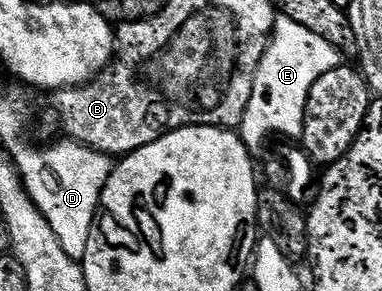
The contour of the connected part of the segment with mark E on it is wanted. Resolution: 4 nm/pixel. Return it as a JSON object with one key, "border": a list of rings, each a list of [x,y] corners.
{"border":[[[282,16],[273,26],[273,36],[255,71],[251,103],[247,103],[247,111],[239,126],[245,146],[250,151],[257,151],[272,133],[278,133],[277,137],[281,139],[300,139],[311,87],[315,87],[317,80],[327,75],[327,71],[336,69],[342,61],[342,54],[334,45],[327,43],[327,39],[319,39],[319,35],[307,31],[307,27],[299,27],[299,23],[290,17]]]}

